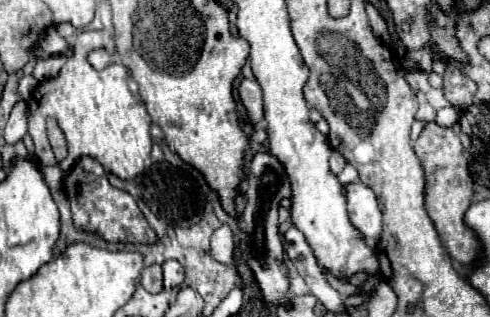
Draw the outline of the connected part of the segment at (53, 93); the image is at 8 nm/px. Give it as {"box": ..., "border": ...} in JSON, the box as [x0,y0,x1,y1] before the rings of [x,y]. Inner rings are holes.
{"box":[29,42,151,180],"border":[[[85,42],[75,44],[71,56],[65,60],[59,76],[41,82],[29,98],[29,134],[35,142],[35,156],[45,164],[57,164],[67,172],[81,156],[95,158],[111,174],[133,180],[143,172],[145,160],[151,154],[151,118],[145,104],[139,102],[127,88],[127,68],[121,62],[113,62],[103,70],[95,70],[87,62]],[[55,118],[67,138],[67,158],[57,162],[45,132],[45,120]]]}

